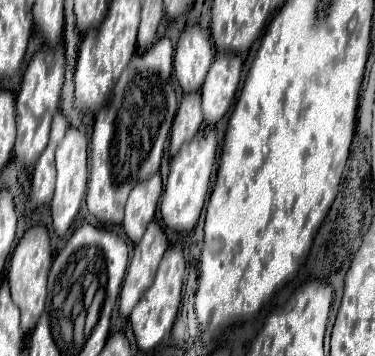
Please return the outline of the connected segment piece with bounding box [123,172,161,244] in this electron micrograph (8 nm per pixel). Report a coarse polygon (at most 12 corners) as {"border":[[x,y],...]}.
{"border":[[161,174],[131,190],[123,228],[135,244],[153,220]]}

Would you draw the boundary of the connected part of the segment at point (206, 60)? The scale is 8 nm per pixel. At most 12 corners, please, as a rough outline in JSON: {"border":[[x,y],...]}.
{"border":[[199,24],[181,32],[173,74],[183,92],[201,90],[213,56]]}

